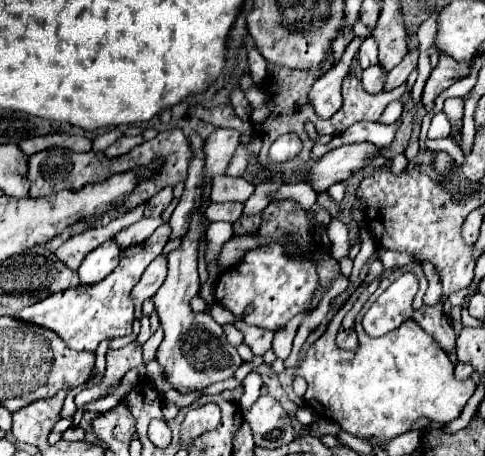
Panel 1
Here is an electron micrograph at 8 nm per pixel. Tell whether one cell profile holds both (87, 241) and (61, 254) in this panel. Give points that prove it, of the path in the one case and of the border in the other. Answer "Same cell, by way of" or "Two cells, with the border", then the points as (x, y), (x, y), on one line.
Same cell, by way of (74, 246)

